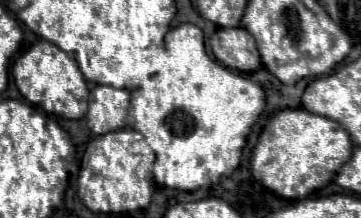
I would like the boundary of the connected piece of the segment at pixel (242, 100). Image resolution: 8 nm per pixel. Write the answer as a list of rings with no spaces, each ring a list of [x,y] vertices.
[[[169,24],[169,32],[163,36],[163,48],[159,48],[155,56],[149,56],[149,58],[147,58],[147,66],[153,66],[153,68],[157,68],[157,70],[155,70],[153,76],[145,78],[137,90],[131,92],[131,114],[133,114],[133,128],[145,136],[147,144],[151,146],[151,150],[153,150],[155,156],[157,156],[155,168],[153,168],[155,182],[161,184],[161,186],[167,186],[167,188],[193,192],[193,190],[199,190],[201,186],[211,186],[211,184],[217,184],[221,178],[231,176],[233,170],[235,170],[235,168],[239,166],[239,162],[241,162],[241,154],[243,154],[243,146],[245,146],[245,142],[247,142],[247,136],[249,136],[253,124],[257,122],[257,118],[261,116],[261,112],[263,112],[263,108],[265,108],[265,92],[263,92],[261,84],[254,82],[248,75],[241,75],[235,70],[221,66],[217,60],[213,60],[213,58],[205,52],[203,32],[201,32],[201,28],[197,28],[195,24],[179,24],[177,28],[171,28],[171,24]]]

